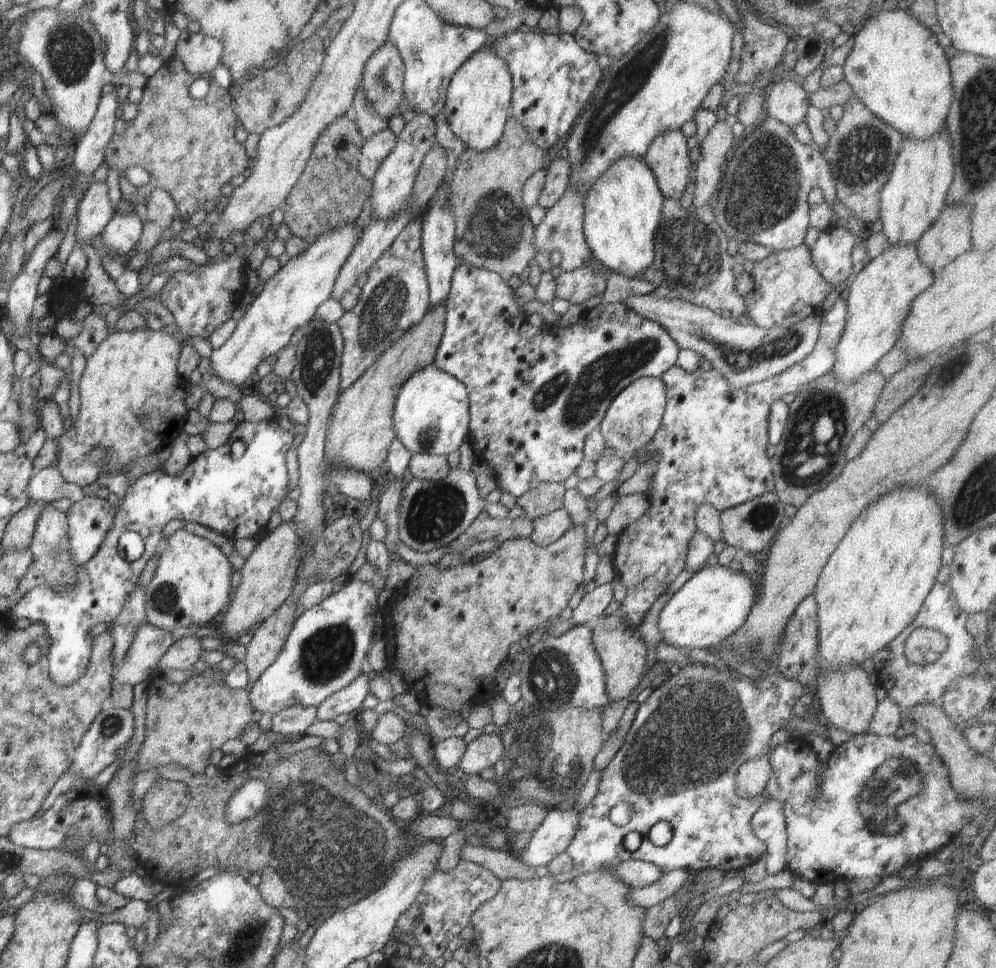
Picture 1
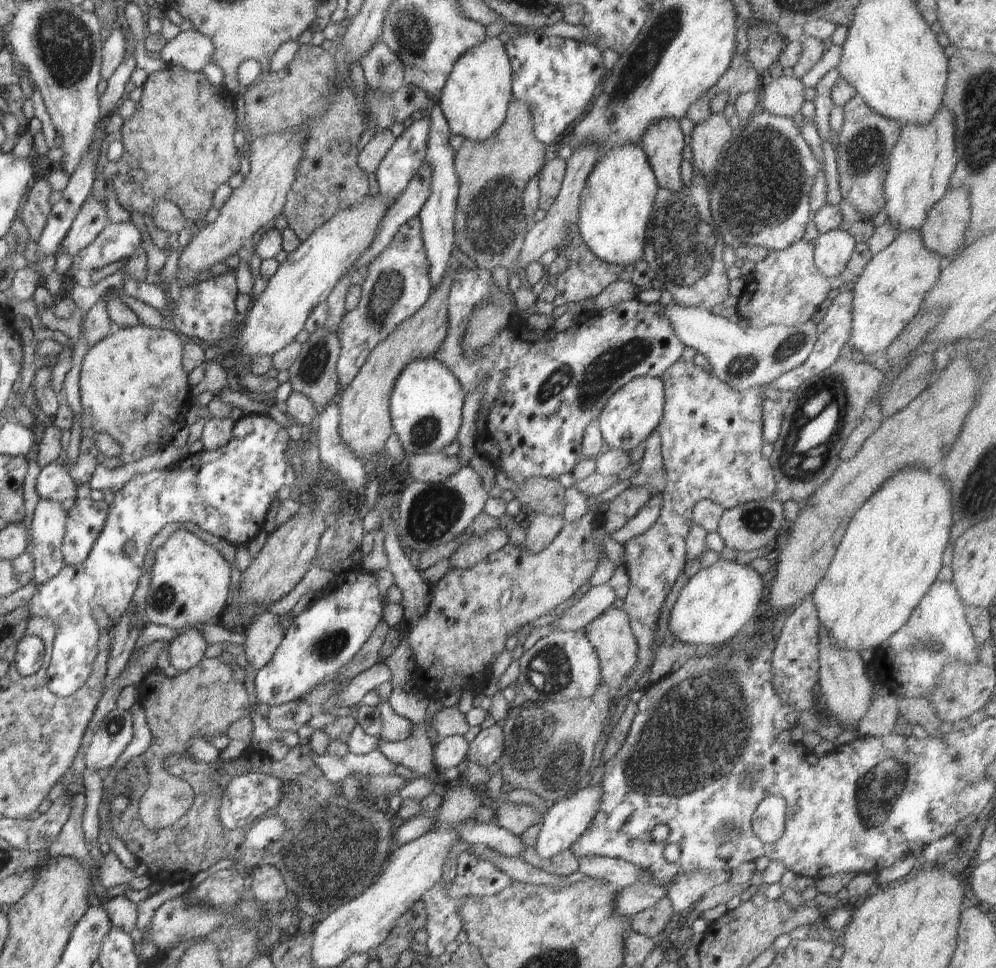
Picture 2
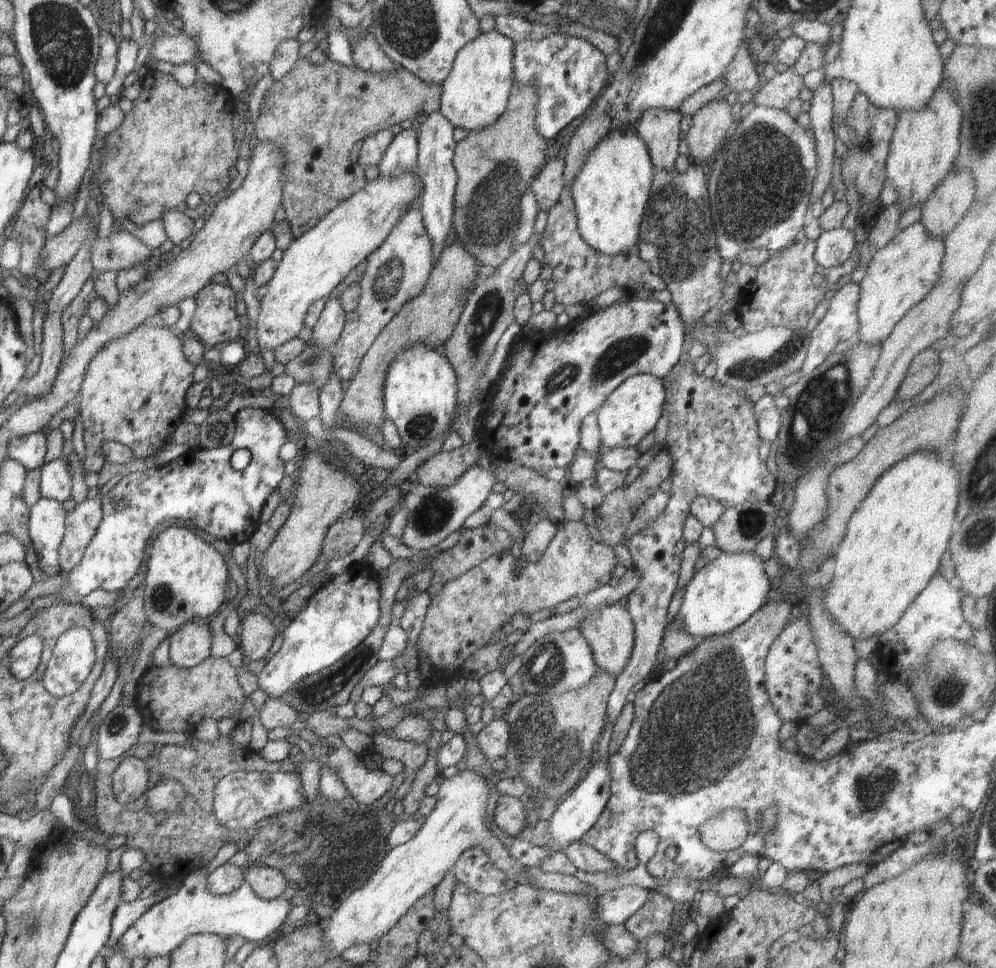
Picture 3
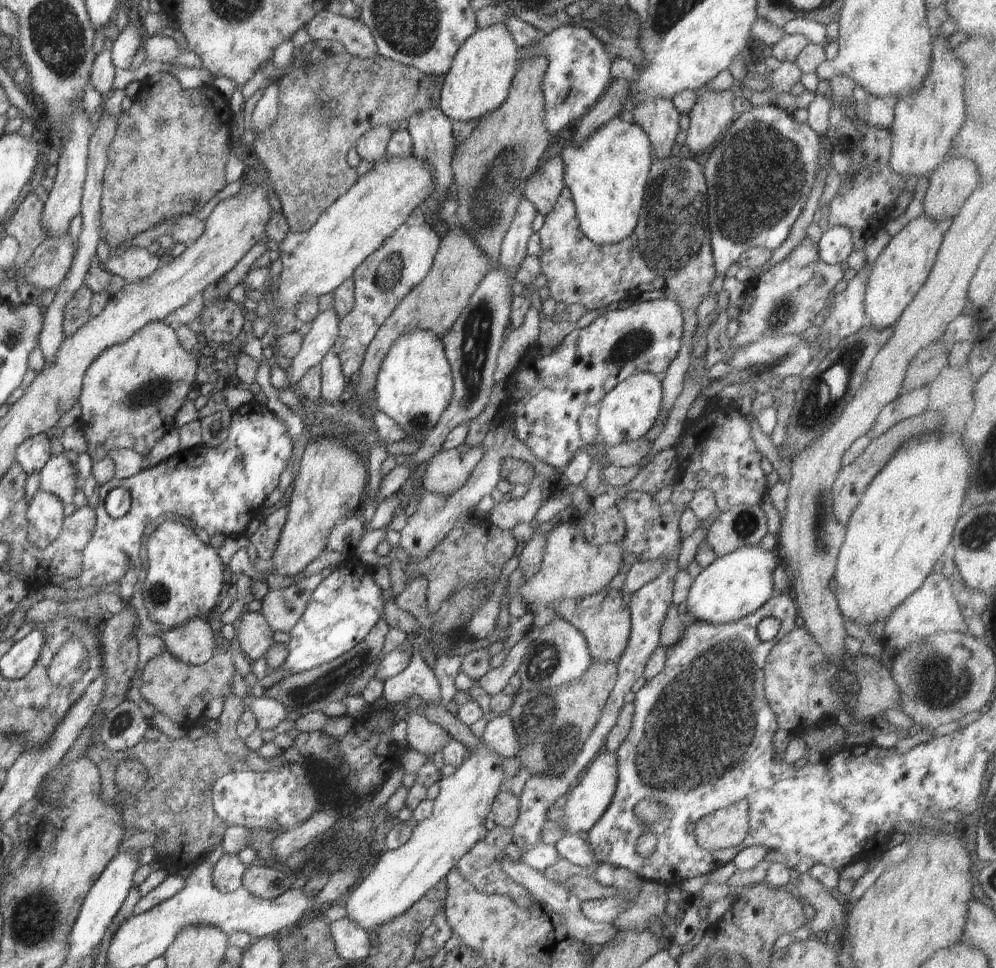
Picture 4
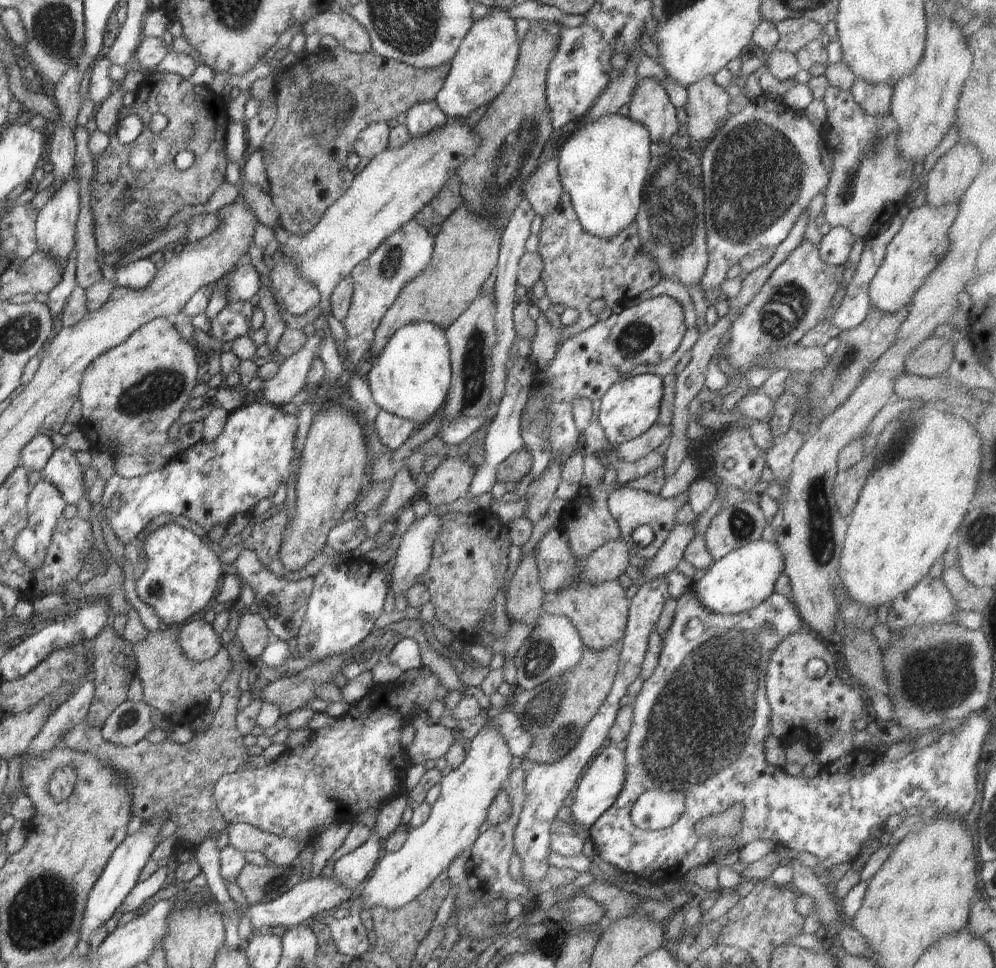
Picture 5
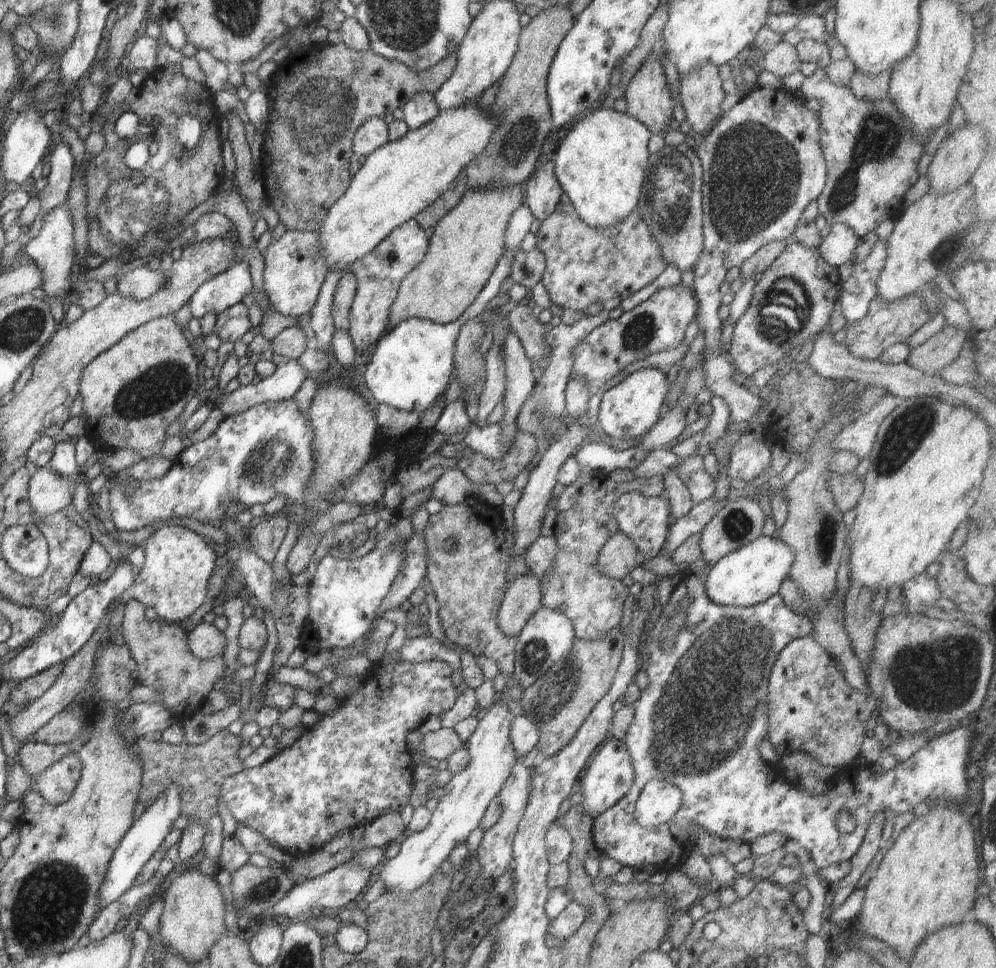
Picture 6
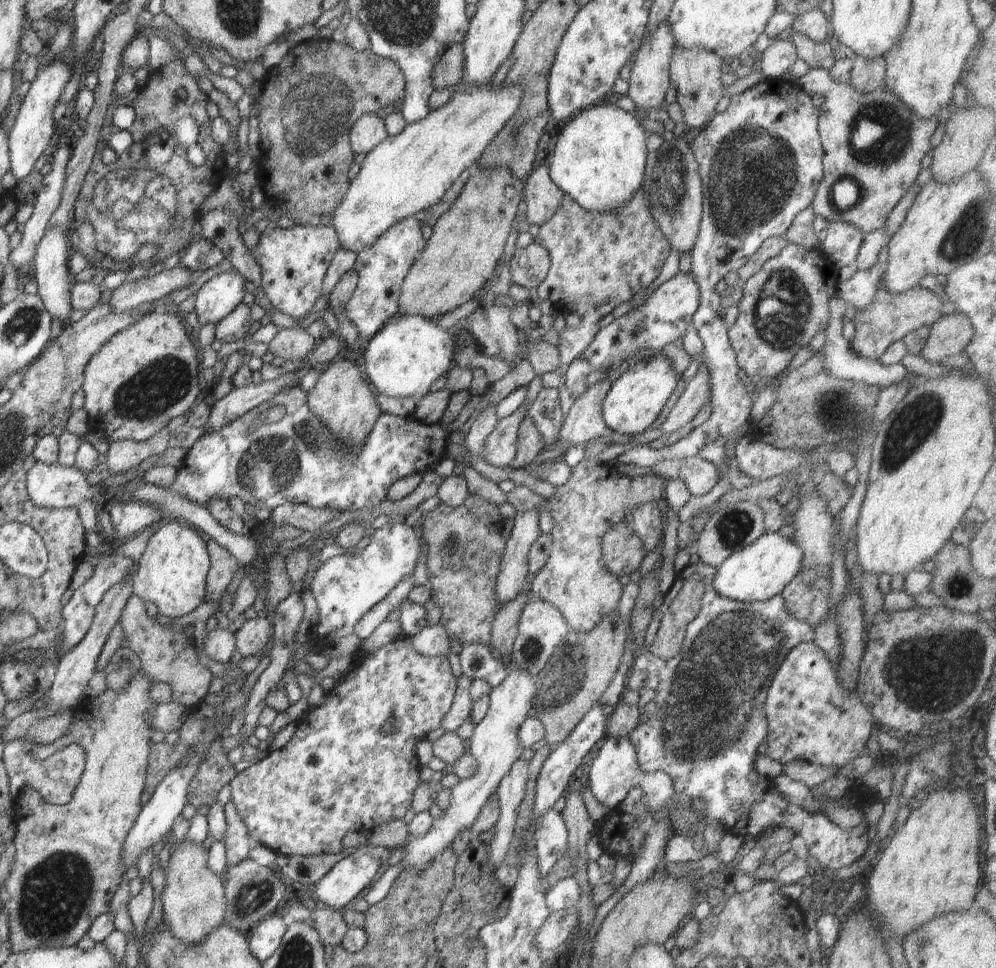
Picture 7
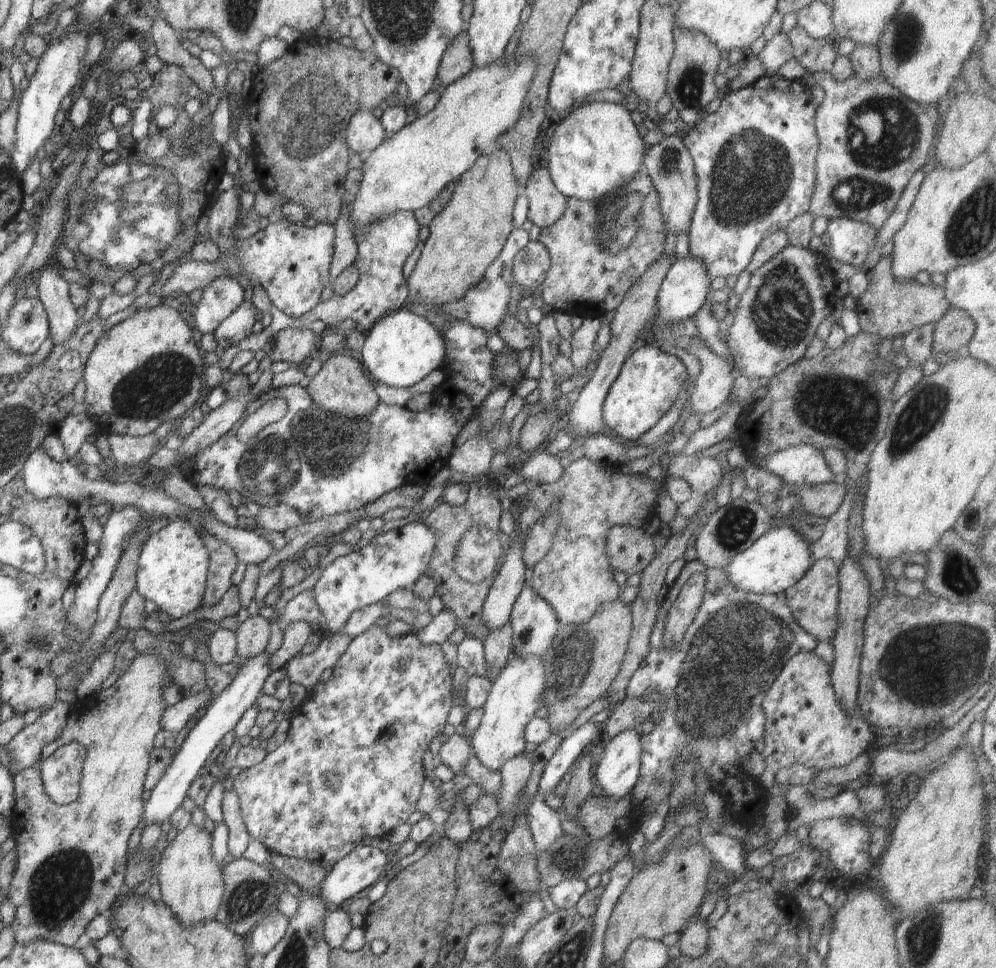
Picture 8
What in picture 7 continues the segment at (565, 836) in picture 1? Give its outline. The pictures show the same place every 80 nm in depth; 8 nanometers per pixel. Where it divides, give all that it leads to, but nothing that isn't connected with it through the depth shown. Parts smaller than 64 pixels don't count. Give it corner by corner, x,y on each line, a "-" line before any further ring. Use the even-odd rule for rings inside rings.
608,736
606,744
597,753
594,753
594,760
590,762
590,770
588,772
590,776
587,788
607,812
616,808
626,798
628,792
635,787
644,788
646,794
654,792
656,798
660,798
660,796
664,798
664,794
666,794
666,812
673,806
673,798
676,792
674,792
671,779
661,771
644,773
638,765
636,750
627,737

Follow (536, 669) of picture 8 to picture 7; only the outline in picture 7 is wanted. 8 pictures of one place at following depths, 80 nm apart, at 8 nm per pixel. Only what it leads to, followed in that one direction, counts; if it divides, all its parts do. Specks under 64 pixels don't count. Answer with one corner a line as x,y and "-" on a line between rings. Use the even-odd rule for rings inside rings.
511,665
508,669
504,681
494,689
488,691
490,706
488,712
476,728
474,734
468,739
468,752
475,757
477,763
477,772
470,778
462,778
455,786
451,788
450,804
442,810
442,814
436,820
433,820
432,828
428,834
421,838
410,837
407,844
404,844
404,854
401,858
402,874
406,872
422,872
428,868
430,862
444,852
444,848
452,846
456,836
464,830
471,831
472,824
480,816
482,808
486,806
491,796
498,790
500,782
504,776
510,772
512,764
520,759
524,750
522,744
518,744
518,728
520,724
529,715
533,695
535,694
535,680
531,678
526,670
519,670

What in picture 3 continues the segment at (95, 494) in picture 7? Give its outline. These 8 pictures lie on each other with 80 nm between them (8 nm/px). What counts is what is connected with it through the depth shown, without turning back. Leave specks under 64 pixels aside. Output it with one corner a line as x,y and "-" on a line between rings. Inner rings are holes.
40,497
30,507
28,525
28,534
39,558
40,569
48,577
60,574
58,547
66,526
66,511
62,503

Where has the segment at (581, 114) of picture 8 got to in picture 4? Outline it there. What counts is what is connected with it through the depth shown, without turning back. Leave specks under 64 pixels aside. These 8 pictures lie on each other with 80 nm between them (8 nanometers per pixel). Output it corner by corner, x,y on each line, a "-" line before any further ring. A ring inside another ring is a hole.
620,114
577,145
572,142
563,149
563,182
571,192
580,230
593,243
614,244
634,232
644,204
648,175
654,169
652,155
644,129

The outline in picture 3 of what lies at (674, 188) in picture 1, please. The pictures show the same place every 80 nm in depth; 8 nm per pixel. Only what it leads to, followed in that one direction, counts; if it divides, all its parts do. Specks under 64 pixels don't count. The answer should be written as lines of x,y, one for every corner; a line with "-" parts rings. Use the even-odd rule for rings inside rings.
652,109
644,111
635,122
634,130
645,140
656,169
675,166
680,144
680,121
678,110

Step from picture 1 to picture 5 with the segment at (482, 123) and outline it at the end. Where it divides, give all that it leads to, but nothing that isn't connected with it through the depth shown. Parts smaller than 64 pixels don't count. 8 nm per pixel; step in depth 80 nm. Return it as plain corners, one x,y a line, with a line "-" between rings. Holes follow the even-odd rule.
493,6
483,18
474,21
451,60
448,76
436,95
440,110
450,118
466,119
470,112
496,99
514,74
519,45
515,20
506,9

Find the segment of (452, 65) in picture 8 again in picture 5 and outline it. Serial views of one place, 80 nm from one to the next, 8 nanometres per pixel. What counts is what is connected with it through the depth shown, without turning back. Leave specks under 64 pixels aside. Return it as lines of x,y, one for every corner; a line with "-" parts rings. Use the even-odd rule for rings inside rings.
338,45
335,49
320,46
316,52
306,52
306,54
300,57
294,64
281,69
280,72
282,70
285,71
279,76
279,80
273,86
277,104
276,120
274,126
272,126
272,130
268,132
266,138
262,141
260,151
262,152
268,182
271,186
270,196
280,214
282,227
293,235
301,235
310,232
320,222
326,210
328,210
328,208
336,202
336,199
340,198
352,184
355,175
347,167
347,158
350,151
353,150
353,144
360,132
369,124
380,121
387,122
391,118
397,118
400,114
406,114
406,111
417,102
435,100
438,91
444,84
444,79
448,76
450,67
451,63
446,63
436,68
422,70
400,61
385,59
383,56
377,55
374,51
356,54

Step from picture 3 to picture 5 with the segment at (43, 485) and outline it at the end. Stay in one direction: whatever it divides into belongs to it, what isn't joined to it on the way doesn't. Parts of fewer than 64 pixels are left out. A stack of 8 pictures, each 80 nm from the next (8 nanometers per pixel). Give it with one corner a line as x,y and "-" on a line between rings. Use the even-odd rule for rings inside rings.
66,445
55,449
52,456
48,459
46,466
43,468
42,477
48,479
52,484
58,487
67,504
78,504
78,500
87,496
87,491
84,487
83,473
84,469
76,461
75,452

